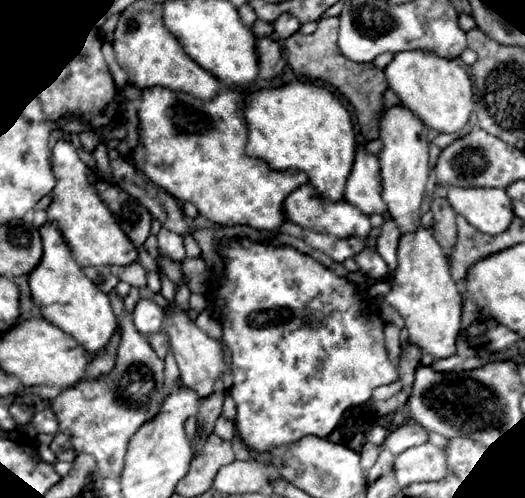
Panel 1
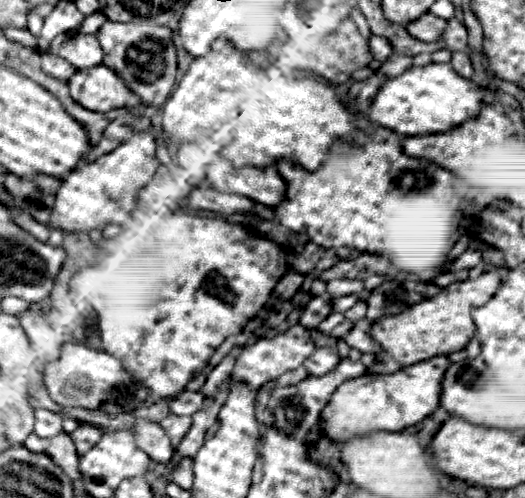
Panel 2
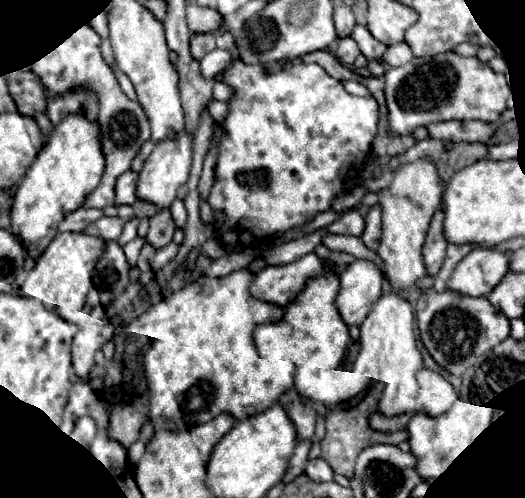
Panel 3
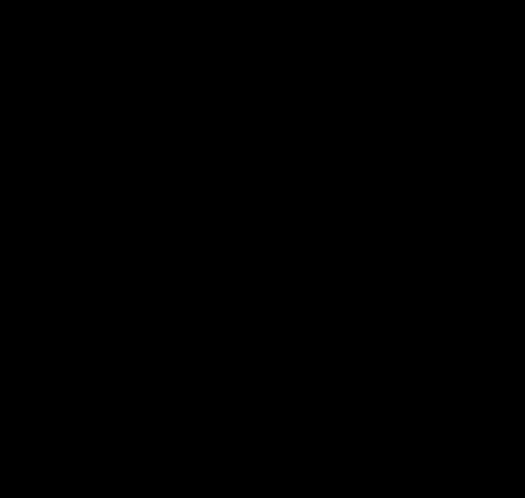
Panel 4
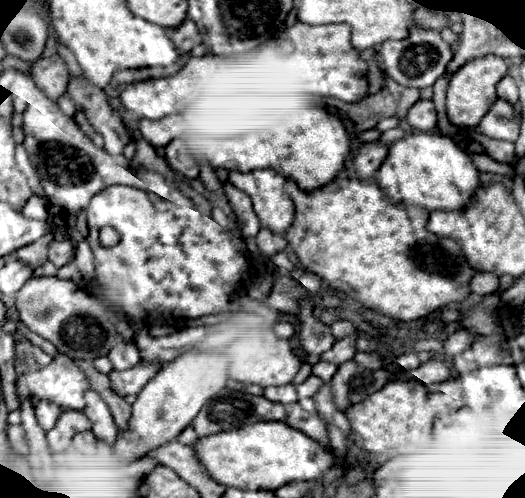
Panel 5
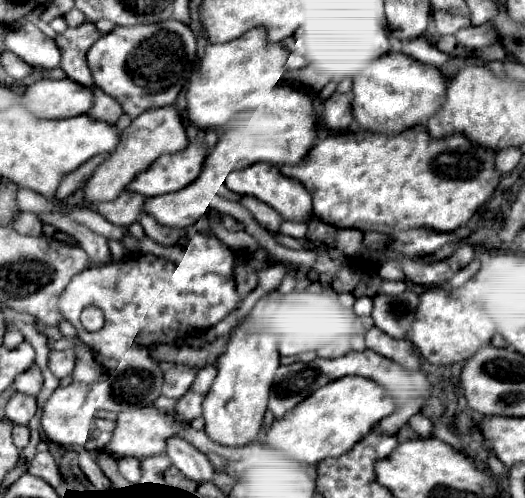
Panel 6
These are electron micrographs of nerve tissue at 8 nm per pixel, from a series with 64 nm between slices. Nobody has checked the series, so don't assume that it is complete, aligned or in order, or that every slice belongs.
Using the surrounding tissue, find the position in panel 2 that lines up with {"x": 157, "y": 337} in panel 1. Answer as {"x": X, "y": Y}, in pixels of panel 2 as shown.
{"x": 298, "y": 374}

